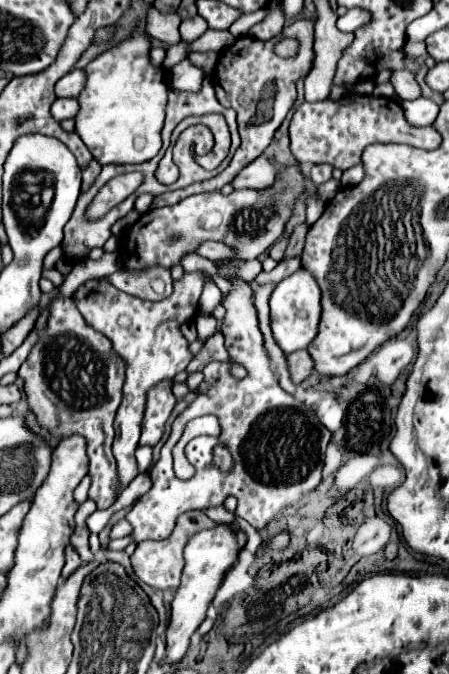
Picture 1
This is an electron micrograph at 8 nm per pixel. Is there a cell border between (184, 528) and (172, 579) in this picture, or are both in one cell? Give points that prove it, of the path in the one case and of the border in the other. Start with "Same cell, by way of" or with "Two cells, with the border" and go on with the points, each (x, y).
Same cell, by way of (167, 575)

